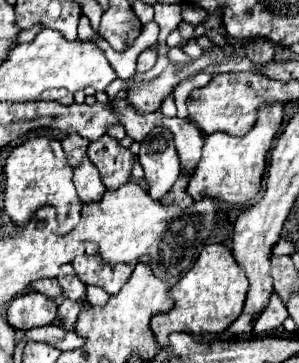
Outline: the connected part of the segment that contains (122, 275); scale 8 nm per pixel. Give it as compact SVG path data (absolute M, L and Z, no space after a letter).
M78 256L72 262L78 278L84 284L92 284L92 286L100 286L104 288L108 294L118 294L120 288L128 282L136 262L130 264L100 264L100 256Z

